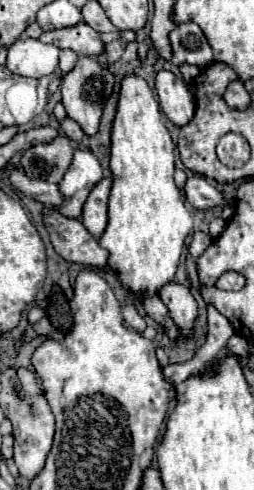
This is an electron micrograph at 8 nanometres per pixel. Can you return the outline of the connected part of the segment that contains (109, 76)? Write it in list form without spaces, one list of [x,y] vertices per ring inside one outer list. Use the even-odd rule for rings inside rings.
[[[78,57],[74,69],[62,77],[62,85],[64,85],[64,91],[62,91],[64,101],[62,103],[66,107],[68,117],[72,117],[86,135],[94,135],[100,125],[104,103],[114,89],[114,73],[108,69],[108,65],[104,65],[96,57]]]

